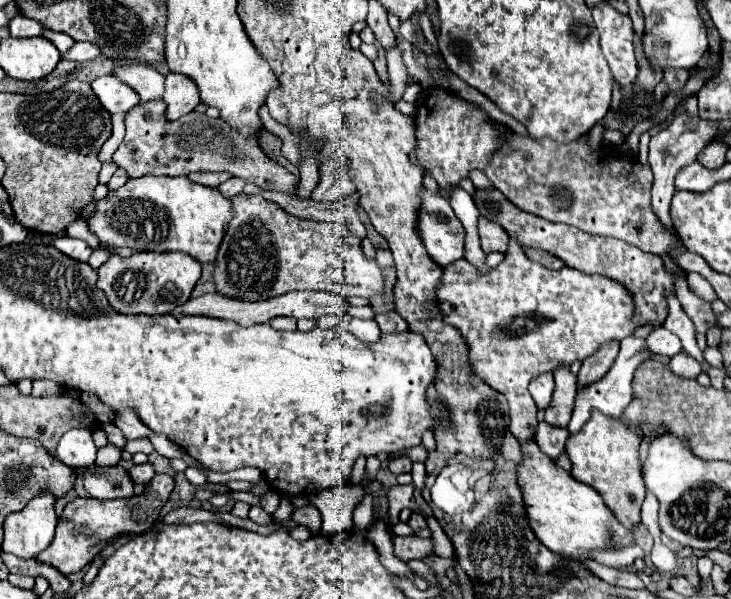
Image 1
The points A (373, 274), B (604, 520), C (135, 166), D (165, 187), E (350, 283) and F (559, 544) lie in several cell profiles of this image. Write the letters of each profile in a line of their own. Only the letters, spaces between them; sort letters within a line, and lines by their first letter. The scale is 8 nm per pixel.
A E
B F
C
D

